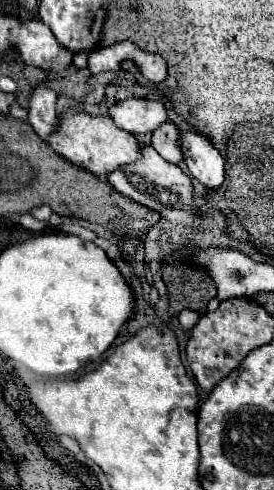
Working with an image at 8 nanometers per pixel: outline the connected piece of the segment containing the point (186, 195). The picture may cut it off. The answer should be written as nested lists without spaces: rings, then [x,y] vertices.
[[[142,147],[142,161],[136,161],[134,165],[128,165],[126,169],[116,169],[110,173],[108,181],[128,199],[142,203],[148,209],[154,209],[164,217],[166,221],[182,227],[200,227],[200,215],[194,209],[194,187],[192,179],[178,167],[168,161],[164,161],[154,147]]]

